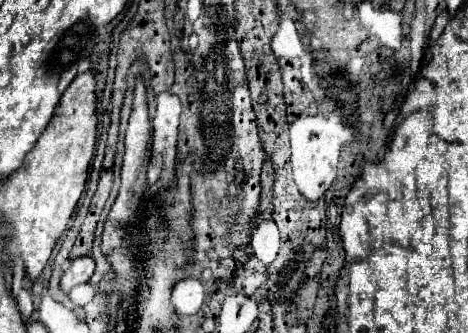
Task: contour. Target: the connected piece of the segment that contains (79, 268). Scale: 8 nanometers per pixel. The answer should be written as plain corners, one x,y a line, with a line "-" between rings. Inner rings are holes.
90,256
76,258
76,260
72,260
70,268
62,274
62,278
60,278
60,290
64,294
68,294
74,286
88,282
92,274
94,274
94,260

